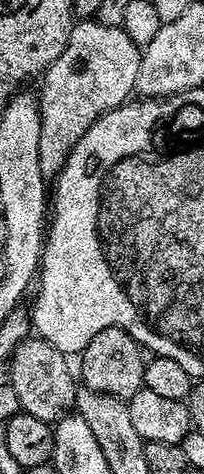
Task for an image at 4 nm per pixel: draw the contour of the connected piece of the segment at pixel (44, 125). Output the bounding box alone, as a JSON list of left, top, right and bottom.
[37,20,141,180]

